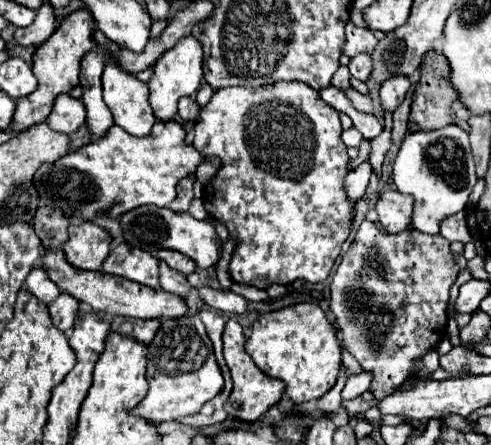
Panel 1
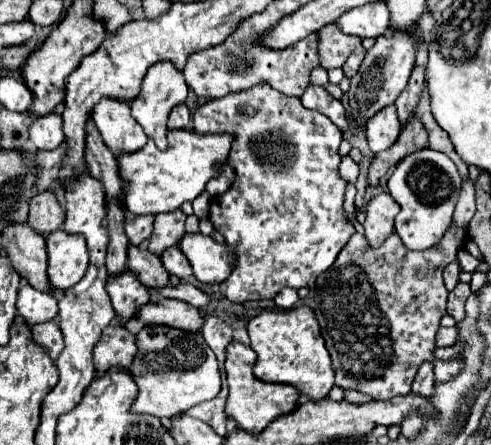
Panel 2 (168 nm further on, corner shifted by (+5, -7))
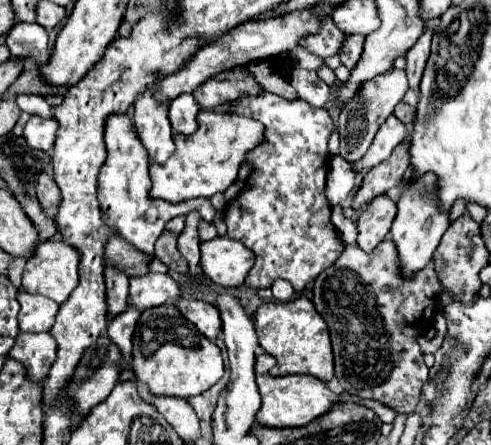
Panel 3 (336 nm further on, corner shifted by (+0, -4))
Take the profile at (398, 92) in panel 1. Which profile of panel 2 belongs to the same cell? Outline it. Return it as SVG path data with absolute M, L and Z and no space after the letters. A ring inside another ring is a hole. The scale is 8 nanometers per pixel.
M395 106L383 108L383 112L377 112L375 118L367 122L367 142L373 154L387 150L397 140L399 134L401 134L401 122L397 120Z

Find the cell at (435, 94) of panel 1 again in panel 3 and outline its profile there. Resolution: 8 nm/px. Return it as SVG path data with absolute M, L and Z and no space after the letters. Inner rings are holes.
M408 141L400 143L386 161L382 161L380 165L372 167L366 173L362 187L358 189L358 193L354 197L352 207L358 209L358 207L370 203L374 197L386 193L388 189L400 185L406 169L408 169Z

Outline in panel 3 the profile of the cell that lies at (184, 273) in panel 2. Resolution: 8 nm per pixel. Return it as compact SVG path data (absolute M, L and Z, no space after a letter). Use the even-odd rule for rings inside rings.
M190 211L186 215L186 227L178 235L178 251L186 259L188 271L192 275L198 275L200 273L200 267L198 267L198 261L200 261L200 249L198 249L198 245L200 245L200 239L198 239L198 219L200 219L200 215L196 211Z

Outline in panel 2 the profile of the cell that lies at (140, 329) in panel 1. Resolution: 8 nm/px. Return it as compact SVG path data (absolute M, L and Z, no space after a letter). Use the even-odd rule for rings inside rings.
M111 324L103 330L101 340L93 350L95 376L103 376L111 368L127 370L135 356L135 336L119 324Z

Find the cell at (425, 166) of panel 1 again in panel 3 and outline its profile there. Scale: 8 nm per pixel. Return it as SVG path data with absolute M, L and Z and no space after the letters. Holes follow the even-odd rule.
M424 173L424 177L416 181L416 185L408 185L406 181L400 183L398 215L392 223L390 239L396 243L400 255L400 269L404 277L414 275L432 259L448 225L450 213L440 213L440 209L436 209L436 177L432 177L432 173Z

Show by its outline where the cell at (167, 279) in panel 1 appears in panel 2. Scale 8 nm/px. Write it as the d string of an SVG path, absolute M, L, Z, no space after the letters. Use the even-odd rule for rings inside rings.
M129 246L127 250L127 270L135 272L139 282L147 288L159 288L169 282L169 274L157 256L139 246Z

